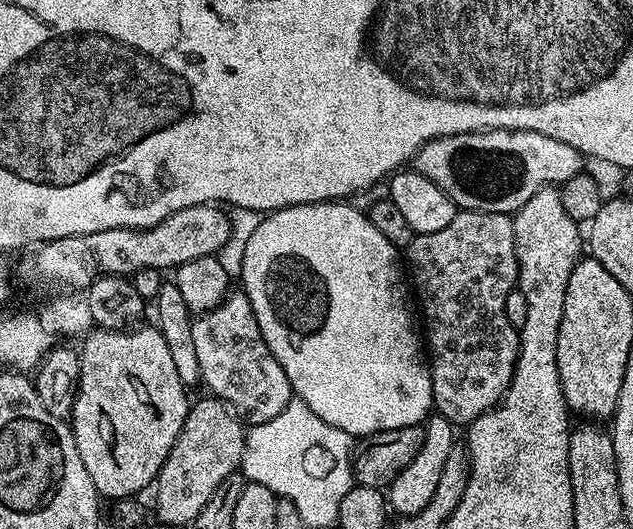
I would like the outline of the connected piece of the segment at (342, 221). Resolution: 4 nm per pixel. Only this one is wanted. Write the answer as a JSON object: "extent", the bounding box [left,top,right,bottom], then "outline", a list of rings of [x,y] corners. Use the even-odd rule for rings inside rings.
{"extent":[239,203,433,439],"outline":[[[348,203],[287,205],[285,209],[269,212],[260,220],[257,230],[246,243],[239,280],[244,281],[242,293],[248,297],[250,307],[253,308],[254,317],[257,319],[258,327],[261,328],[262,339],[270,349],[270,355],[274,355],[274,359],[286,373],[293,394],[304,401],[306,407],[310,407],[310,411],[318,415],[318,419],[330,423],[330,427],[338,427],[338,431],[346,431],[353,439],[359,437],[367,439],[374,433],[421,424],[433,412],[432,371],[425,357],[426,345],[422,340],[417,318],[416,321],[412,318],[412,305],[408,302],[410,285],[406,280],[401,250],[394,243],[390,243],[390,239],[386,239],[386,235],[382,235],[382,231],[378,231],[374,223],[370,223],[367,212],[360,210],[359,213],[354,206],[344,204]]]}

